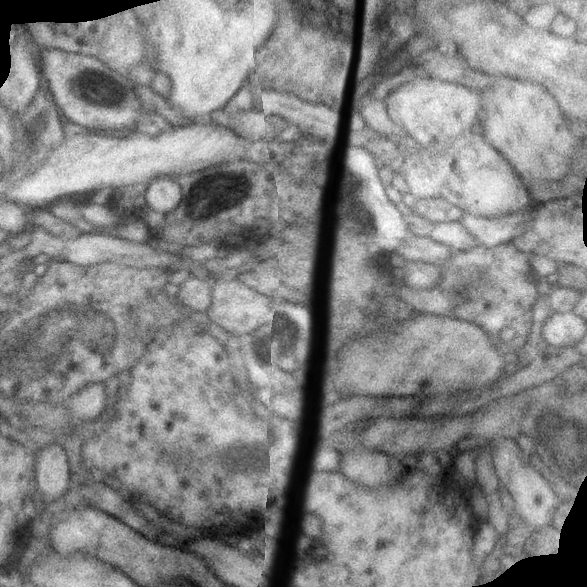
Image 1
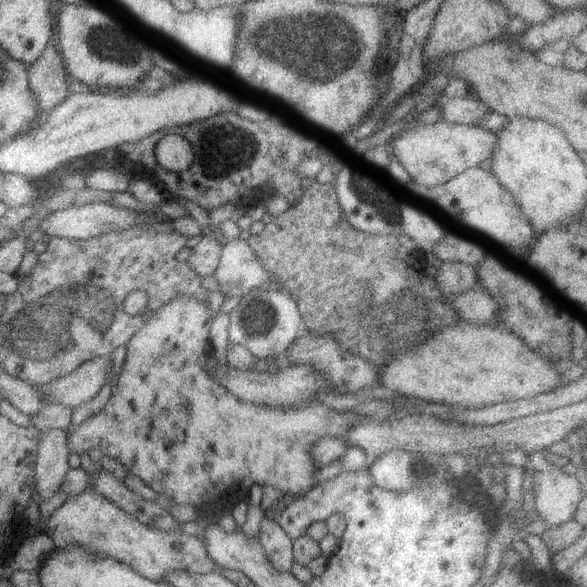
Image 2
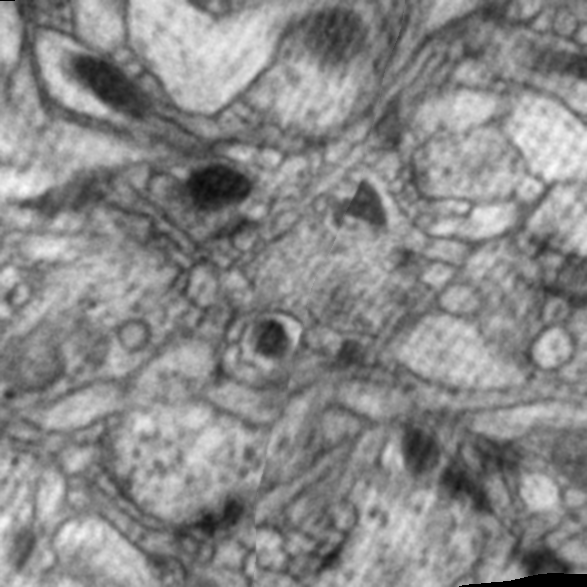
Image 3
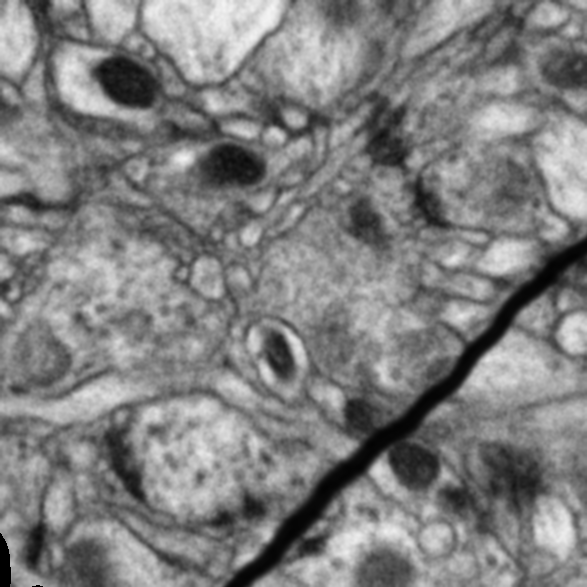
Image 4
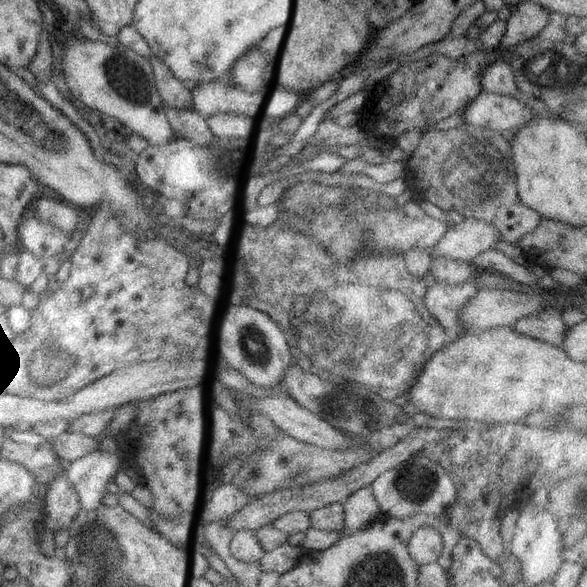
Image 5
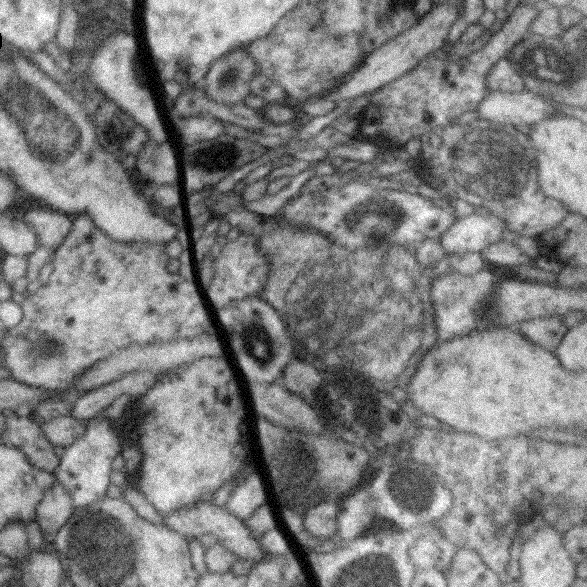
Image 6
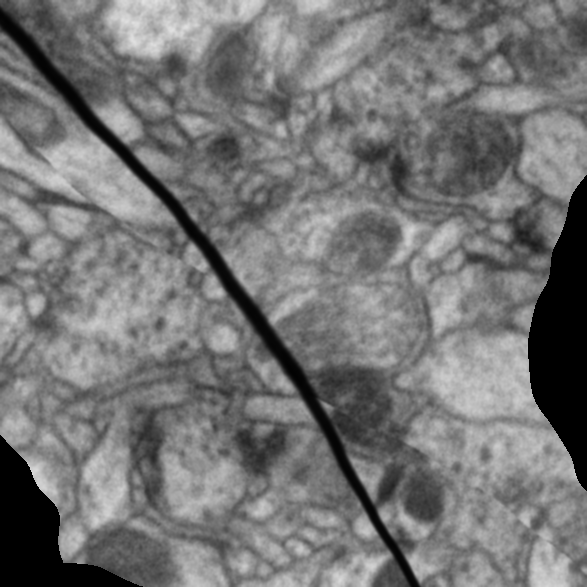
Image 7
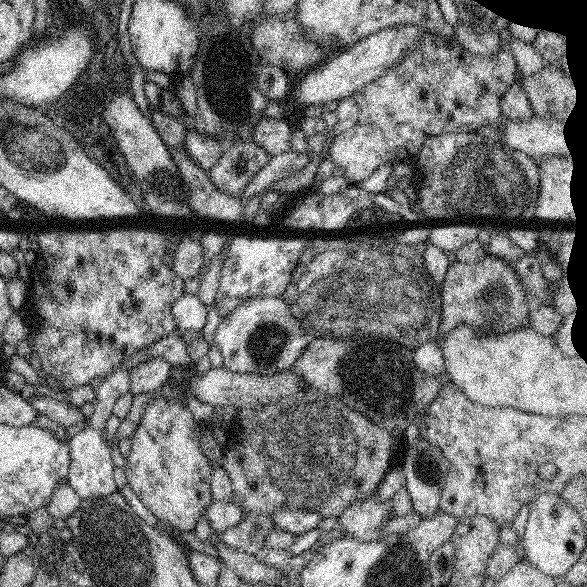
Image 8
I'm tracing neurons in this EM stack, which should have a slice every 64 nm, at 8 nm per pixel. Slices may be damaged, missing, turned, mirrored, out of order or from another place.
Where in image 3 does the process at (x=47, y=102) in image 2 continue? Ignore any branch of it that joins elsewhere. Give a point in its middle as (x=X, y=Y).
(x=25, y=88)

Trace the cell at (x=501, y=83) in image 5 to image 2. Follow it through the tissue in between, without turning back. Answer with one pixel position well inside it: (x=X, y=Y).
(x=468, y=110)

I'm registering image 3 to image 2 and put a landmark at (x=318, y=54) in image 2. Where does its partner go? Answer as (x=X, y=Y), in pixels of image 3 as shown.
(x=338, y=49)

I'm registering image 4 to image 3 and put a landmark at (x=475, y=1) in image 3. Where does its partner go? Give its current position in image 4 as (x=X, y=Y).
(x=496, y=7)

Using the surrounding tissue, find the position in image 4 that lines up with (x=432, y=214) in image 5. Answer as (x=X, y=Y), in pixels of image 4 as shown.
(x=455, y=235)

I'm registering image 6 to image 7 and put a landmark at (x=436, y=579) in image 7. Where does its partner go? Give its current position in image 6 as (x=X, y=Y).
(x=427, y=570)

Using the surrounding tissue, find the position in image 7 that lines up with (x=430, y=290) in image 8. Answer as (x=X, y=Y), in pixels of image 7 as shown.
(x=415, y=309)

